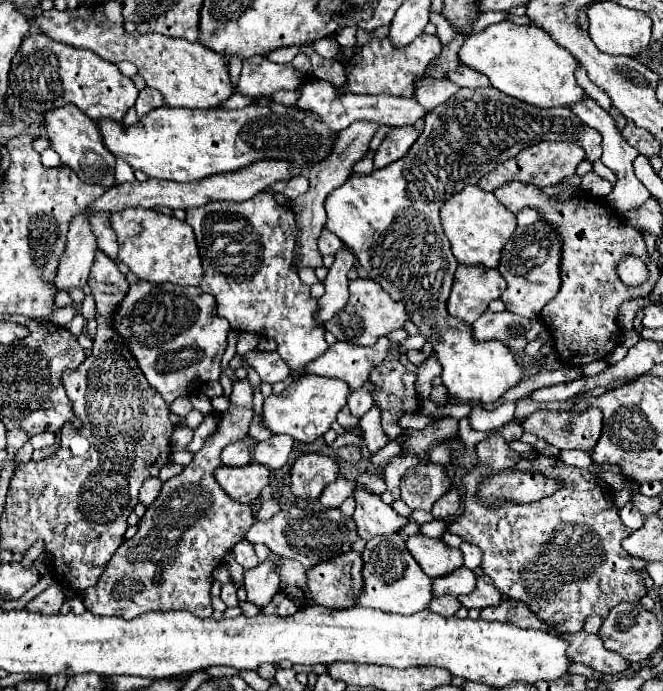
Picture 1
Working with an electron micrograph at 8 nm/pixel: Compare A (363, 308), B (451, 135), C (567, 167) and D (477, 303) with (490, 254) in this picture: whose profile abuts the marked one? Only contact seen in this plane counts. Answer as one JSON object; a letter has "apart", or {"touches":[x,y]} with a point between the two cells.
{"A":"apart","B":{"touches":[442,224]},"C":{"touches":[484,189]},"D":{"touches":[476,266]}}

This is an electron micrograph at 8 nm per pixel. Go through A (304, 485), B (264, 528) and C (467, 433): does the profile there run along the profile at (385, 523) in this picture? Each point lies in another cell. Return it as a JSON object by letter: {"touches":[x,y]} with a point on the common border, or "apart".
{"A":"apart","B":{"touches":[355,526]},"C":"apart"}

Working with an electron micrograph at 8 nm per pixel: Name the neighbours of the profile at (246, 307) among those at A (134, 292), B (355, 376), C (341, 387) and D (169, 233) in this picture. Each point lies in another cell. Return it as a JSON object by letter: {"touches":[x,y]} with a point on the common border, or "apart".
{"A":{"touches":[216,306]},"B":{"touches":[314,358]},"C":{"touches":[287,385]},"D":{"touches":[198,250]}}

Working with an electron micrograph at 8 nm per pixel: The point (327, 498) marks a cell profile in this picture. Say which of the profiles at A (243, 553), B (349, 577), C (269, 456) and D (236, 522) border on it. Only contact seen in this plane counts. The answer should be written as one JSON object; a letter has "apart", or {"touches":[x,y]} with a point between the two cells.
{"A":"apart","B":"apart","C":"apart","D":"apart"}

